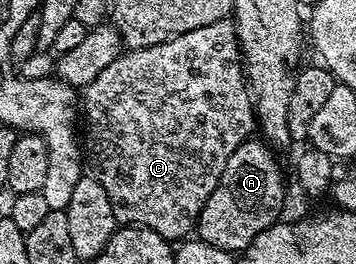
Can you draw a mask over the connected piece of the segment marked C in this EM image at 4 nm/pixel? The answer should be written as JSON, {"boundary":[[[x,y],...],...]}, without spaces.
{"boundary":[[[230,18],[213,21],[213,25],[201,25],[201,29],[189,29],[189,33],[181,33],[181,37],[173,37],[161,45],[142,47],[136,51],[124,50],[122,54],[106,65],[97,77],[85,87],[81,95],[81,123],[87,126],[87,132],[82,132],[81,147],[85,152],[85,163],[90,175],[101,181],[105,193],[109,193],[109,201],[113,205],[113,217],[116,224],[128,227],[144,227],[153,229],[160,237],[168,241],[182,241],[196,230],[199,214],[209,201],[209,193],[217,189],[217,181],[221,181],[221,173],[225,173],[225,165],[229,157],[257,131],[255,104],[249,90],[245,68],[241,62],[239,38],[235,32],[234,22]]]}

